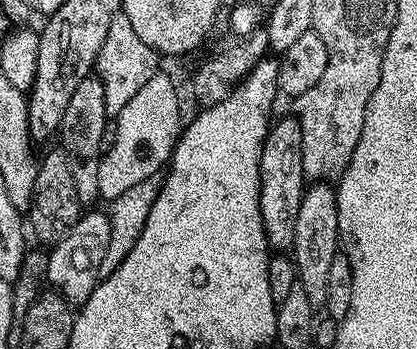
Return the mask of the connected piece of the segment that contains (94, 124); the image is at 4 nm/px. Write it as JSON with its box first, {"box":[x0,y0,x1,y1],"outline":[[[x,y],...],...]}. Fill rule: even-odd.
{"box":[57,75,109,208],"outline":[[[96,75],[86,77],[77,84],[72,99],[61,118],[57,136],[61,138],[59,143],[63,155],[68,161],[69,173],[72,174],[73,186],[77,191],[80,207],[93,208],[100,201],[100,184],[98,173],[100,172],[100,160],[105,146],[105,128],[109,126],[109,115],[104,102],[104,85]]]}

